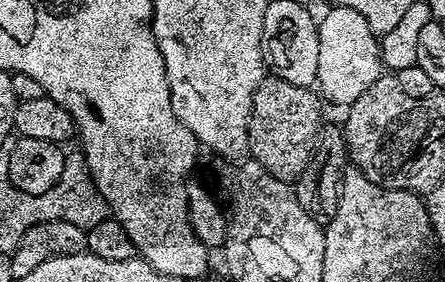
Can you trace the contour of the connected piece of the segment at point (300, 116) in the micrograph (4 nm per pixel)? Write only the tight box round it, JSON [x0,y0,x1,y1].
[249,75,324,183]

